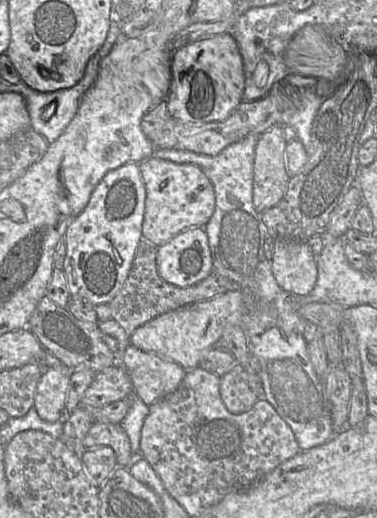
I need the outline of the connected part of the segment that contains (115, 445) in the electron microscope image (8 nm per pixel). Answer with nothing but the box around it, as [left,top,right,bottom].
[83,422,132,467]

